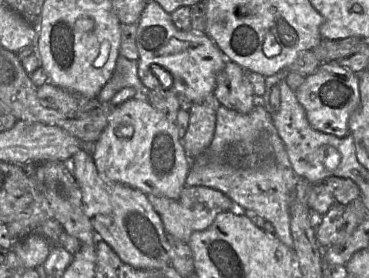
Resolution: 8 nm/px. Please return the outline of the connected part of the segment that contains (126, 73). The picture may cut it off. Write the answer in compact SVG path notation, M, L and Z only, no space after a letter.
M122 55L117 59L117 65L112 78L102 88L97 96L99 103L108 103L121 89L130 87L136 89L138 94L146 99L149 90L144 86L138 76L138 63Z

